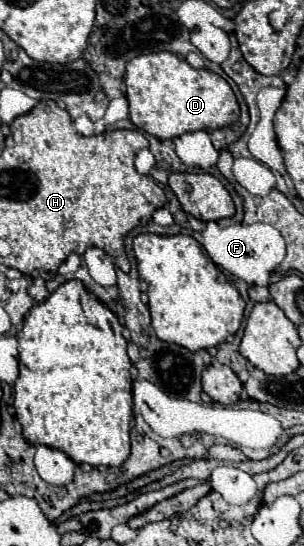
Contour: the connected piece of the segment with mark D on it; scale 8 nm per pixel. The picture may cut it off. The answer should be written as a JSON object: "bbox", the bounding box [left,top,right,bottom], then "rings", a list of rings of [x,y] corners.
{"bbox":[125,51,239,139],"rings":[[[161,51],[133,57],[125,73],[129,119],[157,139],[173,139],[189,131],[213,131],[239,119],[239,103],[231,85],[217,73],[193,69],[175,53]]]}

